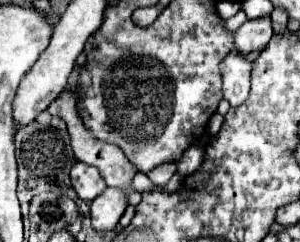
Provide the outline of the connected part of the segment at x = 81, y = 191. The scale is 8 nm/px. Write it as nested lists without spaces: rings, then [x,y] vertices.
[[[76,163],[70,171],[70,177],[72,177],[72,187],[82,201],[92,201],[106,189],[106,183],[96,167]]]

